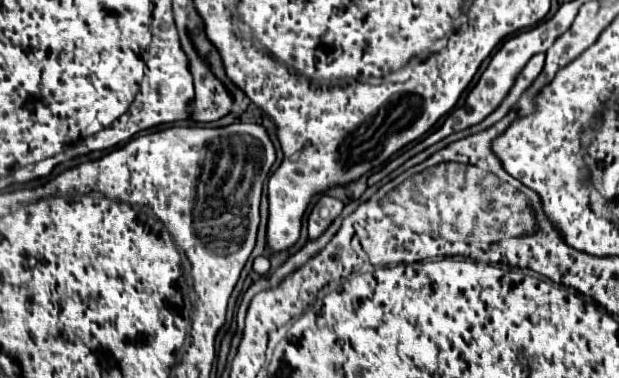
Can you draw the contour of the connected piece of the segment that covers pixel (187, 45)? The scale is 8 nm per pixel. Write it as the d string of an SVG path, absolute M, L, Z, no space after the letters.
M182 42L182 50L188 56L190 72L194 76L194 86L196 86L196 96L194 102L190 104L190 118L196 122L220 120L230 112L232 96L196 54L192 42Z

